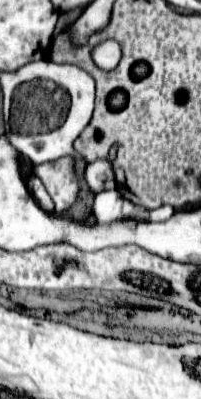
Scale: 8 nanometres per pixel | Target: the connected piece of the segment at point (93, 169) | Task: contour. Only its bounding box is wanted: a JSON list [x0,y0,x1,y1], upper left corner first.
[86,154,114,194]

